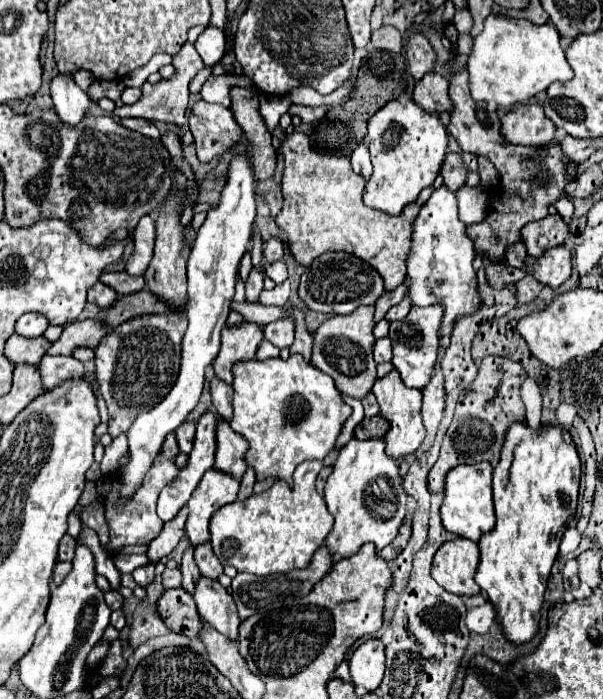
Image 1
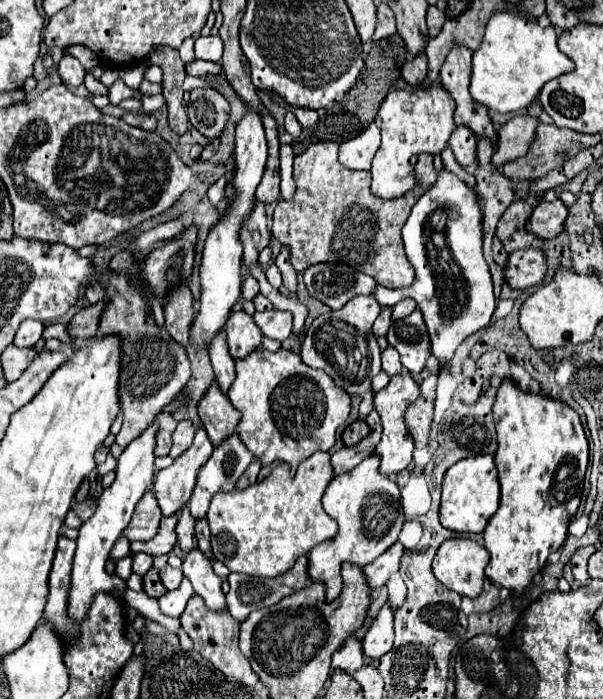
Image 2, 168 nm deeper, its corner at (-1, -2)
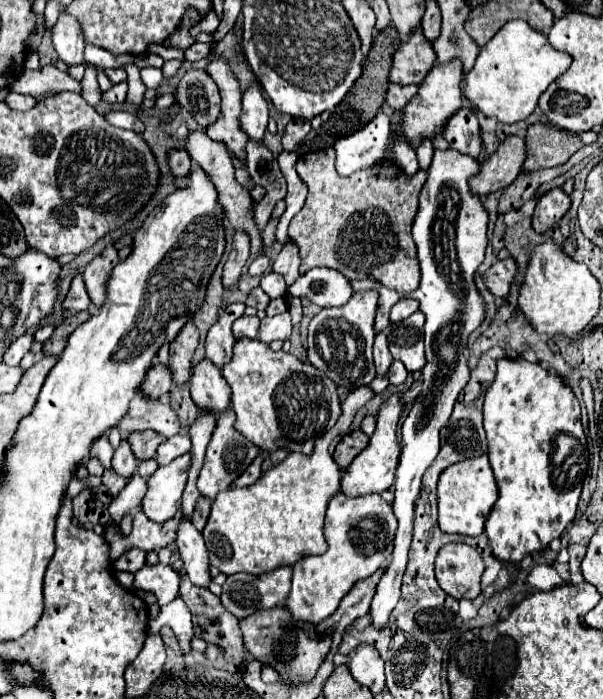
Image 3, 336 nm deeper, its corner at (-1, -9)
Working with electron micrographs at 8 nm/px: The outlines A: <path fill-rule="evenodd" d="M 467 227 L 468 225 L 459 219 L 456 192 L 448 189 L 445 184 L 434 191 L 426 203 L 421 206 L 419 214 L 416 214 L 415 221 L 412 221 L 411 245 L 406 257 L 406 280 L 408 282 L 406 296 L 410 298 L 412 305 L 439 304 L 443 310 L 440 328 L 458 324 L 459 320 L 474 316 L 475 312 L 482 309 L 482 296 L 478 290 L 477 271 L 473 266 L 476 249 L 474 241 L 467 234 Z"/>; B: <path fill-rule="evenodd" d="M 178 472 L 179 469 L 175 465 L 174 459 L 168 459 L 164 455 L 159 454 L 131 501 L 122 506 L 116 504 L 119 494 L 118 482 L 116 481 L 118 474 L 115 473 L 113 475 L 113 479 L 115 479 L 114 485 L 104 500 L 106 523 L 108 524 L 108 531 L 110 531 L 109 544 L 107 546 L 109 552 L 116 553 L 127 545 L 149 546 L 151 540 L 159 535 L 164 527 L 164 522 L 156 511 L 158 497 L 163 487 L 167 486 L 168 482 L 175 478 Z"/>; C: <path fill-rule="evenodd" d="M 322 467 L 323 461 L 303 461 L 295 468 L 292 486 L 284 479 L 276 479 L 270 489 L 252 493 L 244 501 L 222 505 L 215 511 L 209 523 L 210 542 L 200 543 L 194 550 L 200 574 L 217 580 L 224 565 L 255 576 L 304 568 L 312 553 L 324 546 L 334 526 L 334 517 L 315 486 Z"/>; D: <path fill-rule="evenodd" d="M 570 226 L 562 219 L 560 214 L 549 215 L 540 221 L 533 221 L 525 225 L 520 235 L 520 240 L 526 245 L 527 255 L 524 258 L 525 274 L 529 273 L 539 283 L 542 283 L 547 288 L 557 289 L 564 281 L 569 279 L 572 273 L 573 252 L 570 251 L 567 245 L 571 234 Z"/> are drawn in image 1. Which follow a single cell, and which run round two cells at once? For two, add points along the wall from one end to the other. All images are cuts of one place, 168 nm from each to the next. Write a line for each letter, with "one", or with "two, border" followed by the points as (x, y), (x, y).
A: one
B: one
C: two, border (210, 542), (216, 558), (223, 566)
D: two, border (566, 244), (551, 246), (539, 255), (527, 254)

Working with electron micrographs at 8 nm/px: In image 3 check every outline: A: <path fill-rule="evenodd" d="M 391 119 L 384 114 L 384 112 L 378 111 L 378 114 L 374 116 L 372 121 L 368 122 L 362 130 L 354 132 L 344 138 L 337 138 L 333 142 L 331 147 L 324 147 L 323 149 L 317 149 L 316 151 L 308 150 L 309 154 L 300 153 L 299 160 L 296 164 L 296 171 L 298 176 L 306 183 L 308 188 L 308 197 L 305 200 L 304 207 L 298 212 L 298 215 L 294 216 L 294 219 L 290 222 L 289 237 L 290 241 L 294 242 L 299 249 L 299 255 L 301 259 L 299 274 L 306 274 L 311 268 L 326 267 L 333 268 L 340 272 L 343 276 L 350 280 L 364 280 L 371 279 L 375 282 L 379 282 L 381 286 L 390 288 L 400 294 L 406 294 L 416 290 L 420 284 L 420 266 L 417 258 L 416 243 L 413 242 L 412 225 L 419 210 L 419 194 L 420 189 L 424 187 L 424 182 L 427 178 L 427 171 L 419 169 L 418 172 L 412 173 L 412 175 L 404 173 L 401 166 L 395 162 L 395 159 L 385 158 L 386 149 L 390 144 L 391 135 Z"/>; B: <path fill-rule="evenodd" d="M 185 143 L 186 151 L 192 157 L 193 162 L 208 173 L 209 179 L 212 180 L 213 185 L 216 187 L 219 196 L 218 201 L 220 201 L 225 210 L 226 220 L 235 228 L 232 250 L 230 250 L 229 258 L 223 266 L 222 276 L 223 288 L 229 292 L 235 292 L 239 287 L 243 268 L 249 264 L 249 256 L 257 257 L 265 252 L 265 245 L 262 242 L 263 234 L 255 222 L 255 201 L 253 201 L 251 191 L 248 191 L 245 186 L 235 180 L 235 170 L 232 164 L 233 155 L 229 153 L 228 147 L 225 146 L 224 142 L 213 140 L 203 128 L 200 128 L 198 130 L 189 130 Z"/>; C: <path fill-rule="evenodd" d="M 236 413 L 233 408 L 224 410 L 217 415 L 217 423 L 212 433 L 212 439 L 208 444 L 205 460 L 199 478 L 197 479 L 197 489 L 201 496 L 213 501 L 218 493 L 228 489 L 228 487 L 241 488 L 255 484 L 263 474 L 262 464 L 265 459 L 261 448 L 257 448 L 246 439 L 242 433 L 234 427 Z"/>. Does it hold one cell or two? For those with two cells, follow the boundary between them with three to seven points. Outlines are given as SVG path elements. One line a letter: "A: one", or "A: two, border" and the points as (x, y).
A: two, border (331, 146), (334, 150), (335, 166), (339, 175), (347, 176), (384, 158)
B: two, border (235, 231), (242, 230), (249, 237), (251, 255)
C: two, border (262, 454), (259, 454), (243, 470), (233, 481), (232, 485)

